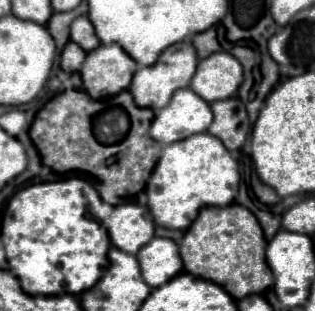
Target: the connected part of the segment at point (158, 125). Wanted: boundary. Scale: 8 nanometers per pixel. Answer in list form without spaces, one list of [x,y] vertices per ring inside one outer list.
[[[179,89],[173,101],[153,119],[151,137],[159,143],[175,143],[207,131],[211,121],[213,113],[209,103],[201,101],[191,89]]]

